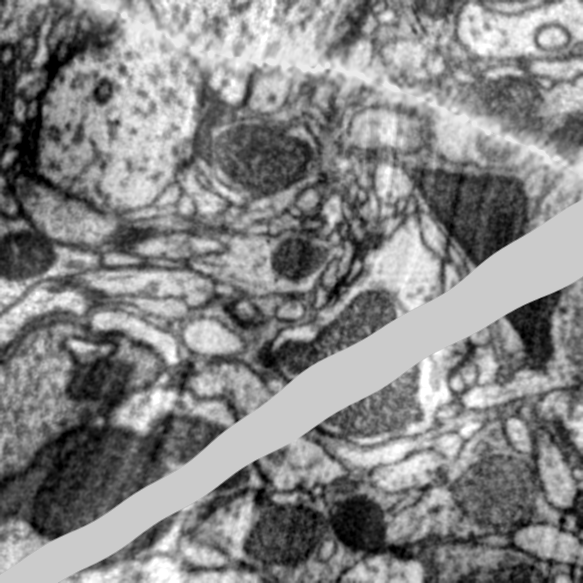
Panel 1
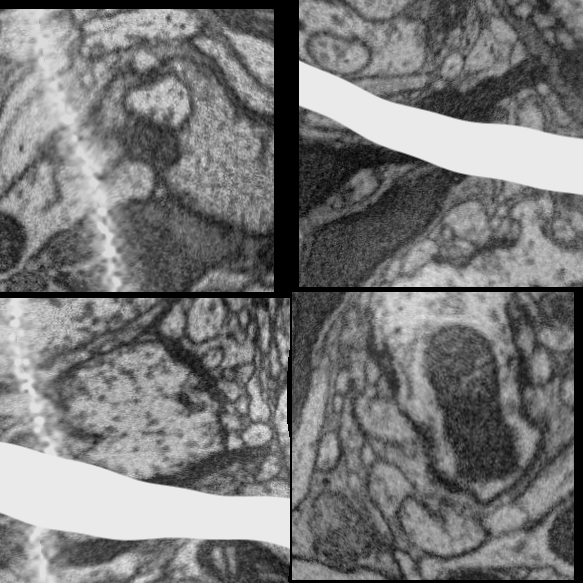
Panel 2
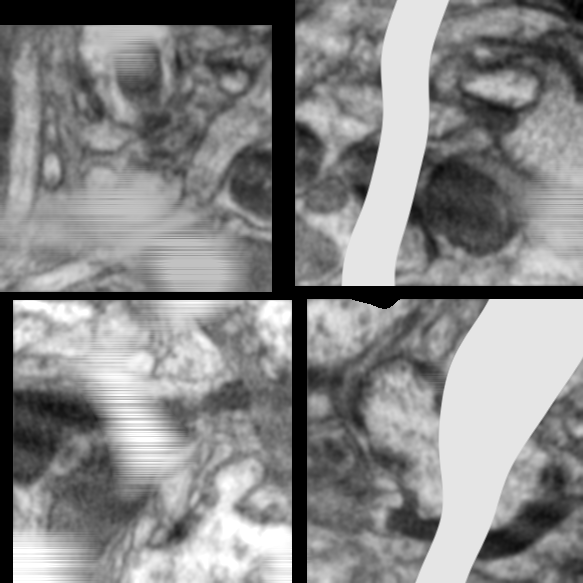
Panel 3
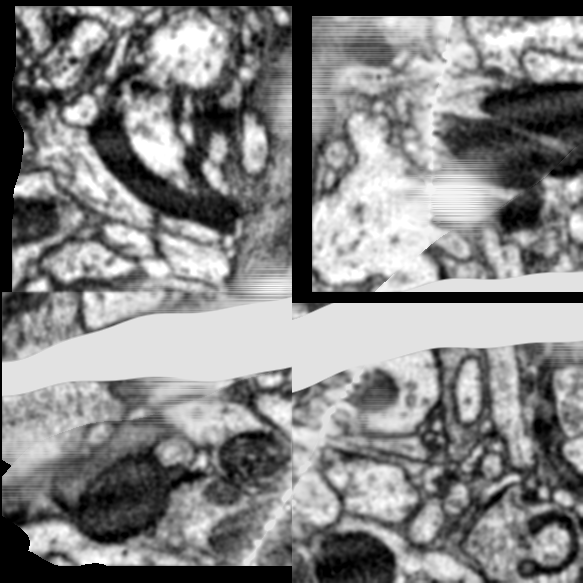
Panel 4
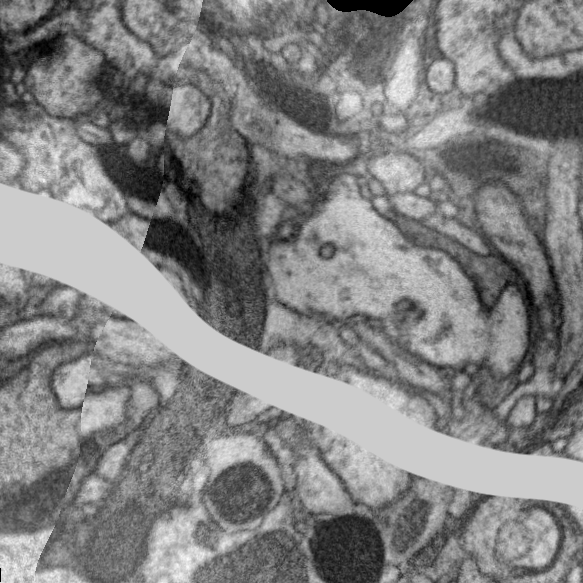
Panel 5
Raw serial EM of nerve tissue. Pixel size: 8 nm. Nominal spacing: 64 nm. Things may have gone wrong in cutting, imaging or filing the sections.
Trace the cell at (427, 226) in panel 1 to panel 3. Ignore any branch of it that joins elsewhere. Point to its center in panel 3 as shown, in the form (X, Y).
(146, 527)

